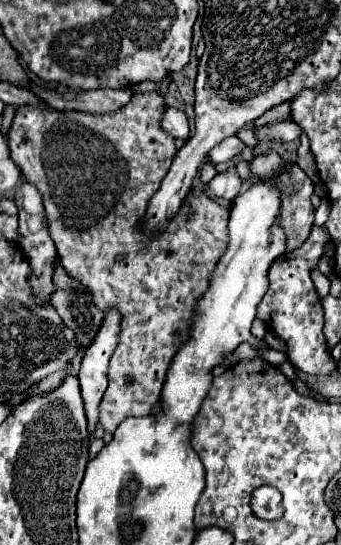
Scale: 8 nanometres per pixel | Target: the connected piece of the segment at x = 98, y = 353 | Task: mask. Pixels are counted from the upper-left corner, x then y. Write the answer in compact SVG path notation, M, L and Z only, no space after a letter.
M108 309L104 313L102 327L98 329L92 345L86 349L84 359L82 359L82 367L80 367L80 373L78 373L90 435L92 435L94 425L98 421L98 403L104 395L106 385L108 385L106 373L108 373L110 357L112 357L112 353L118 345L120 321L122 321L122 317L116 309Z

